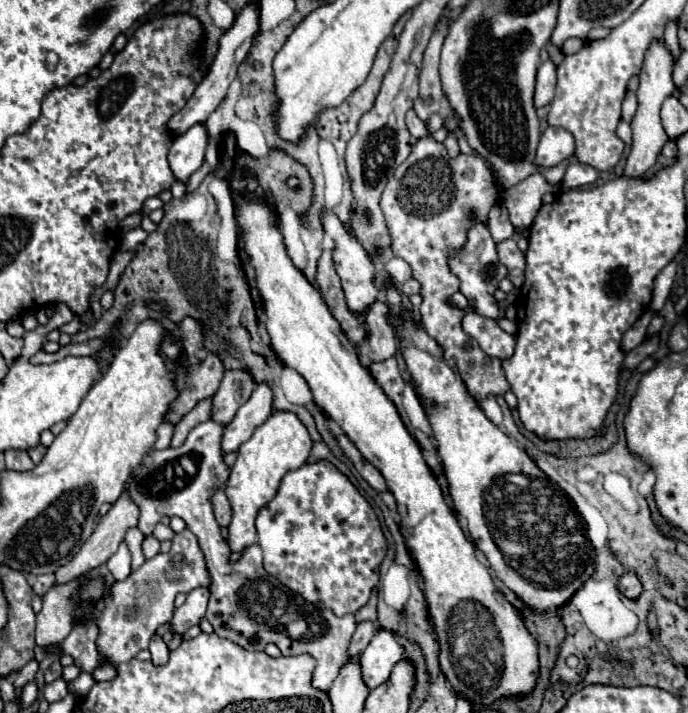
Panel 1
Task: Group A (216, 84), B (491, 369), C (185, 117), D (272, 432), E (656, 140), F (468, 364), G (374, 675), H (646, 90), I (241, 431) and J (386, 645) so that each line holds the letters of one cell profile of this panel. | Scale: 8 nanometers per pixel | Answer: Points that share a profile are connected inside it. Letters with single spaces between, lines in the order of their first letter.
A C
B F
D
E H
G J
I

